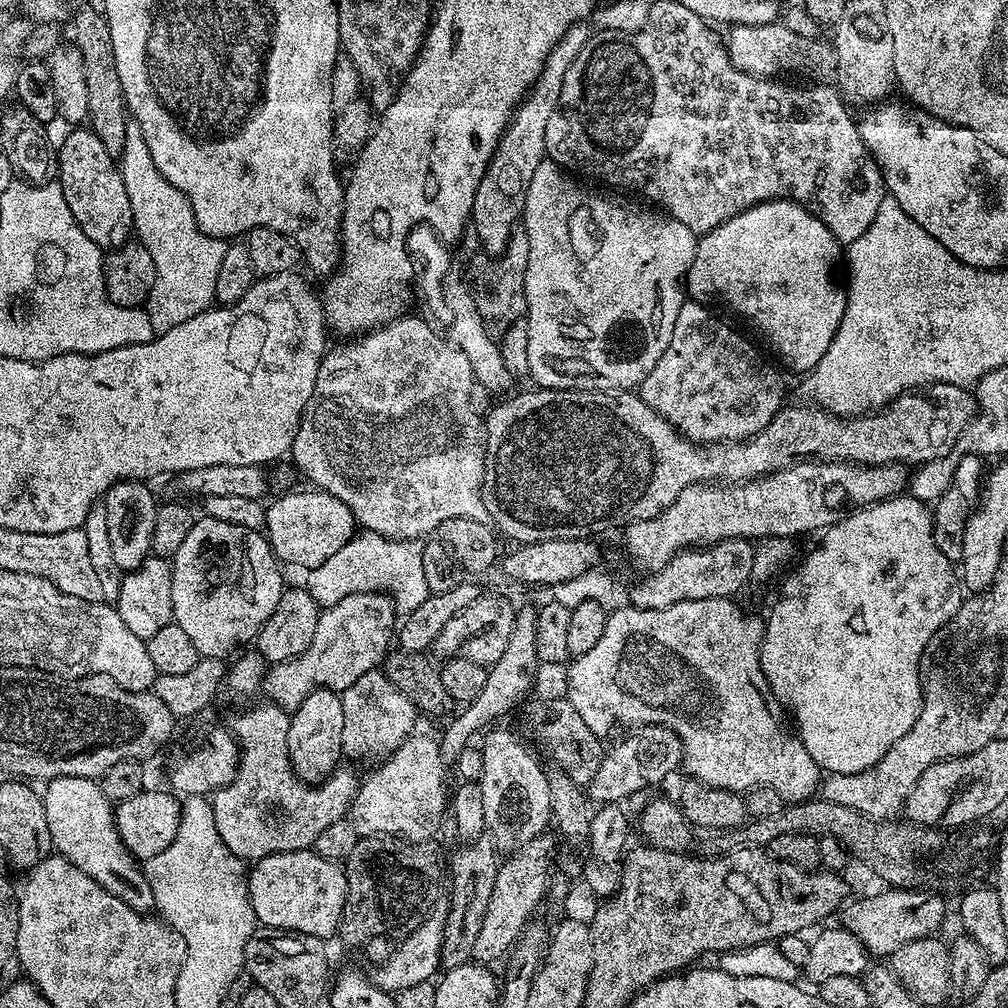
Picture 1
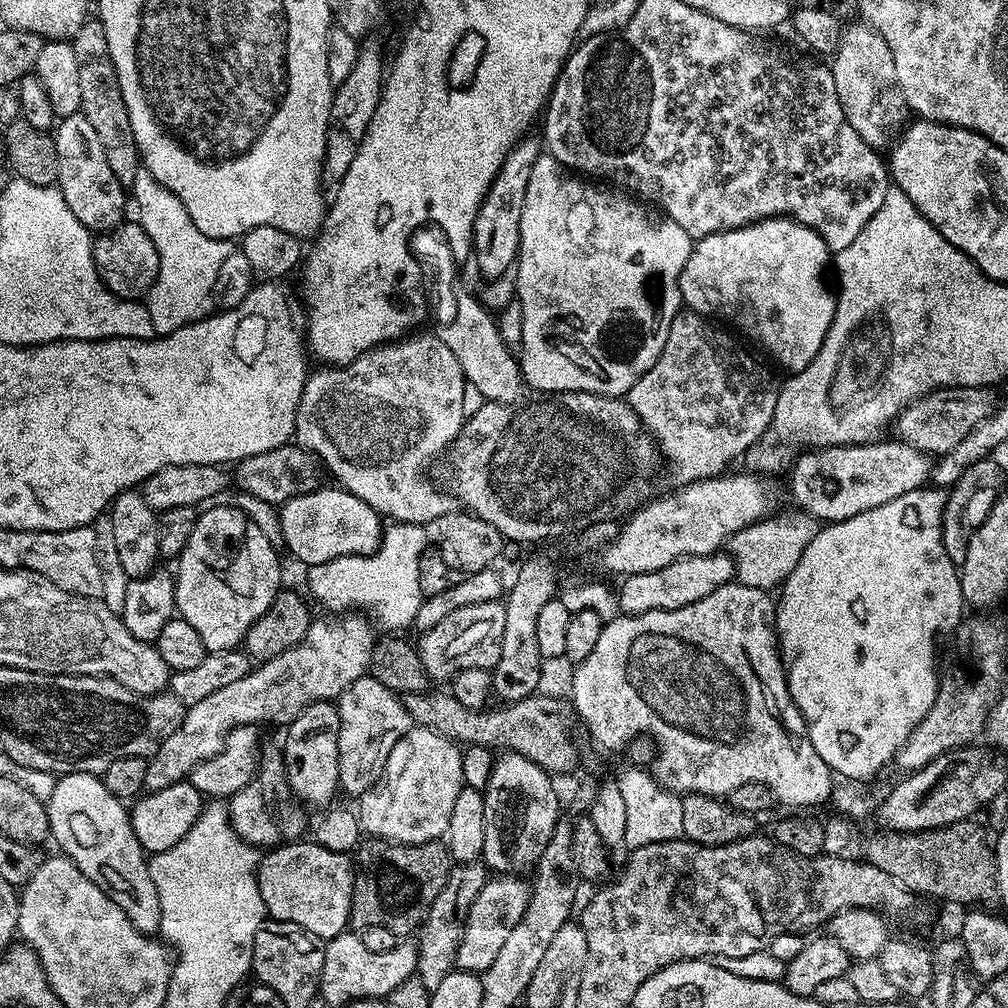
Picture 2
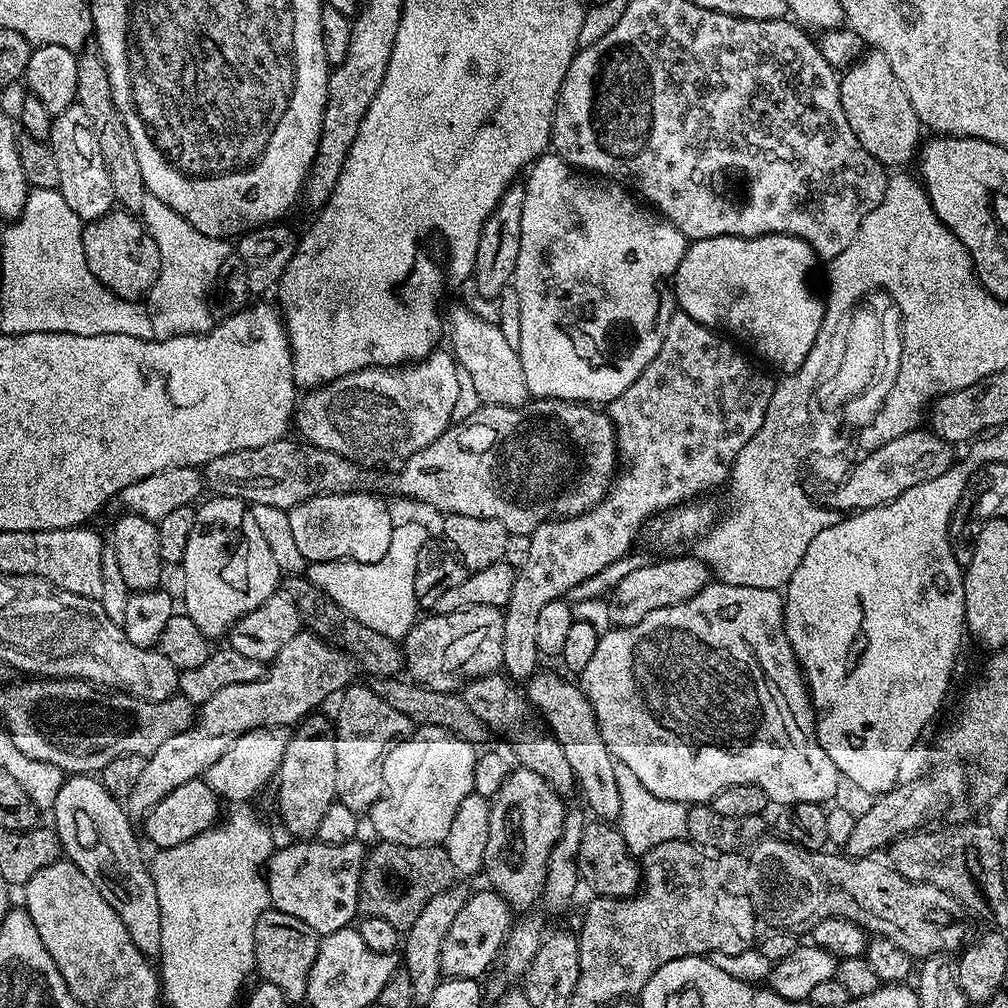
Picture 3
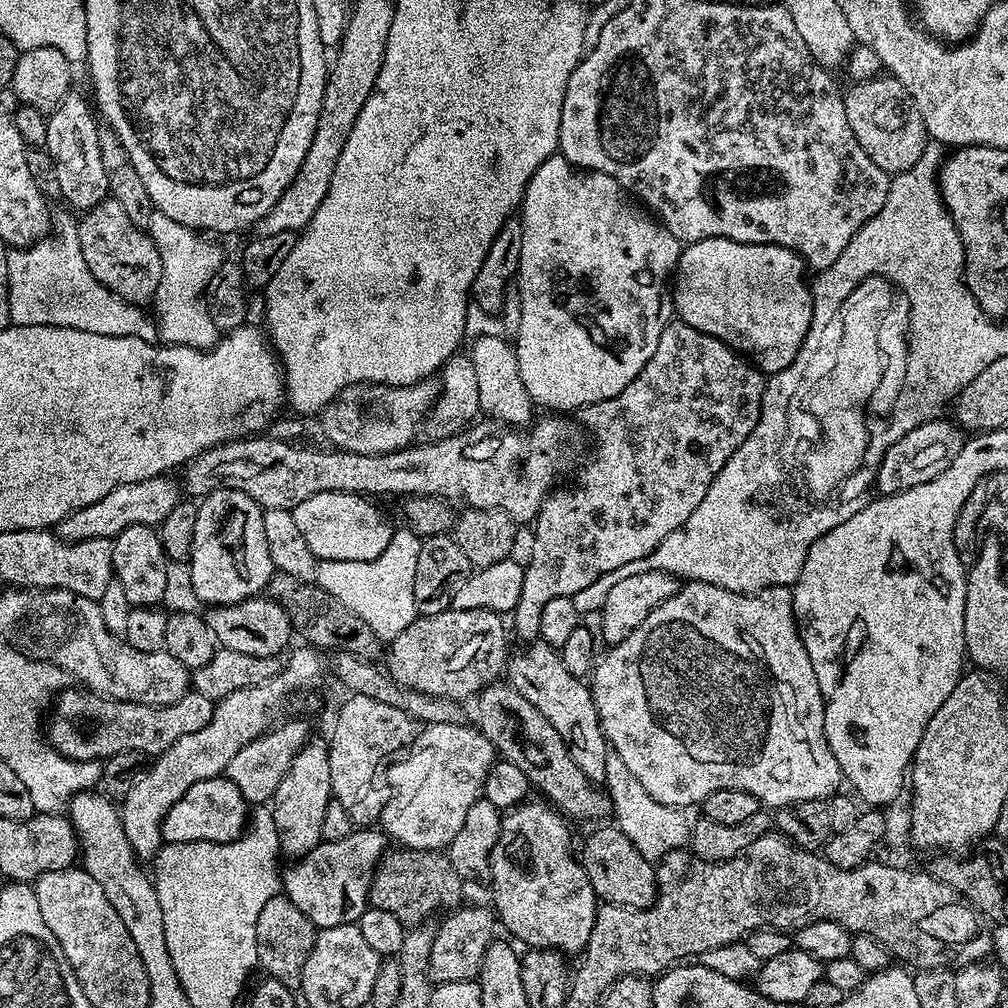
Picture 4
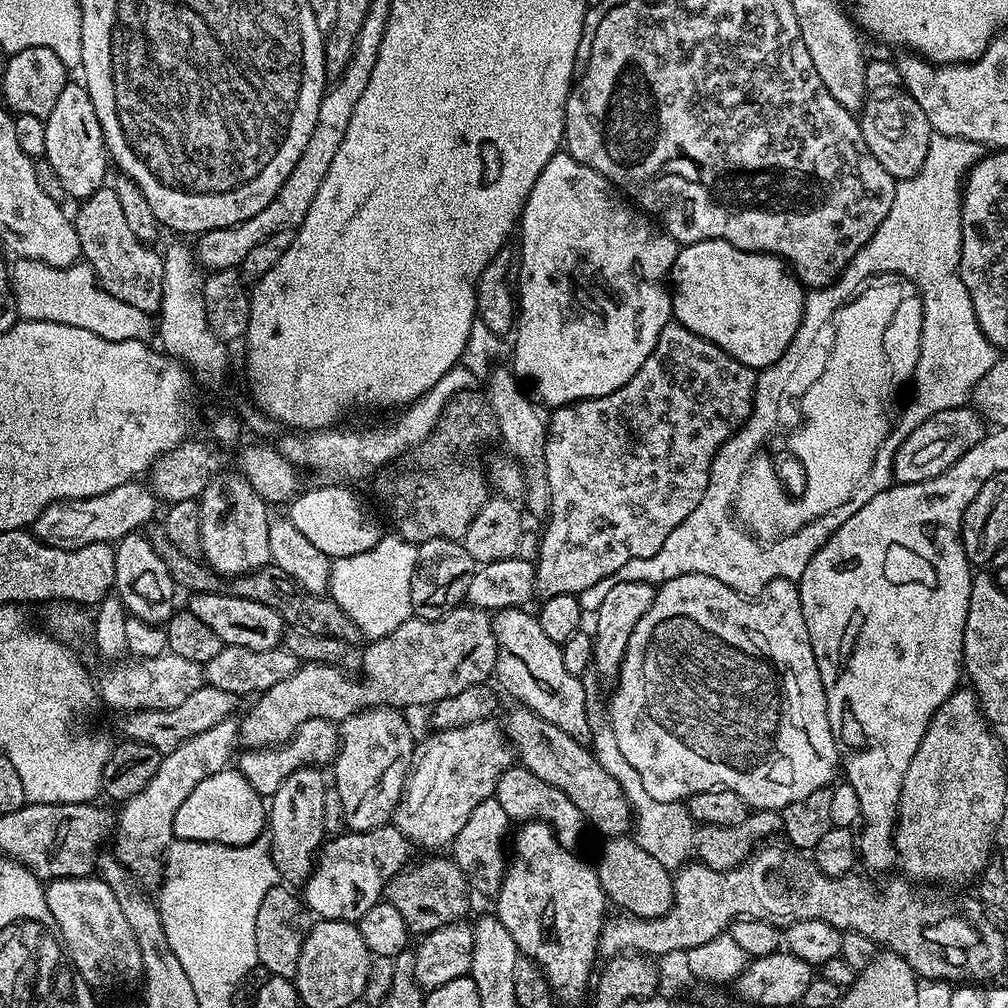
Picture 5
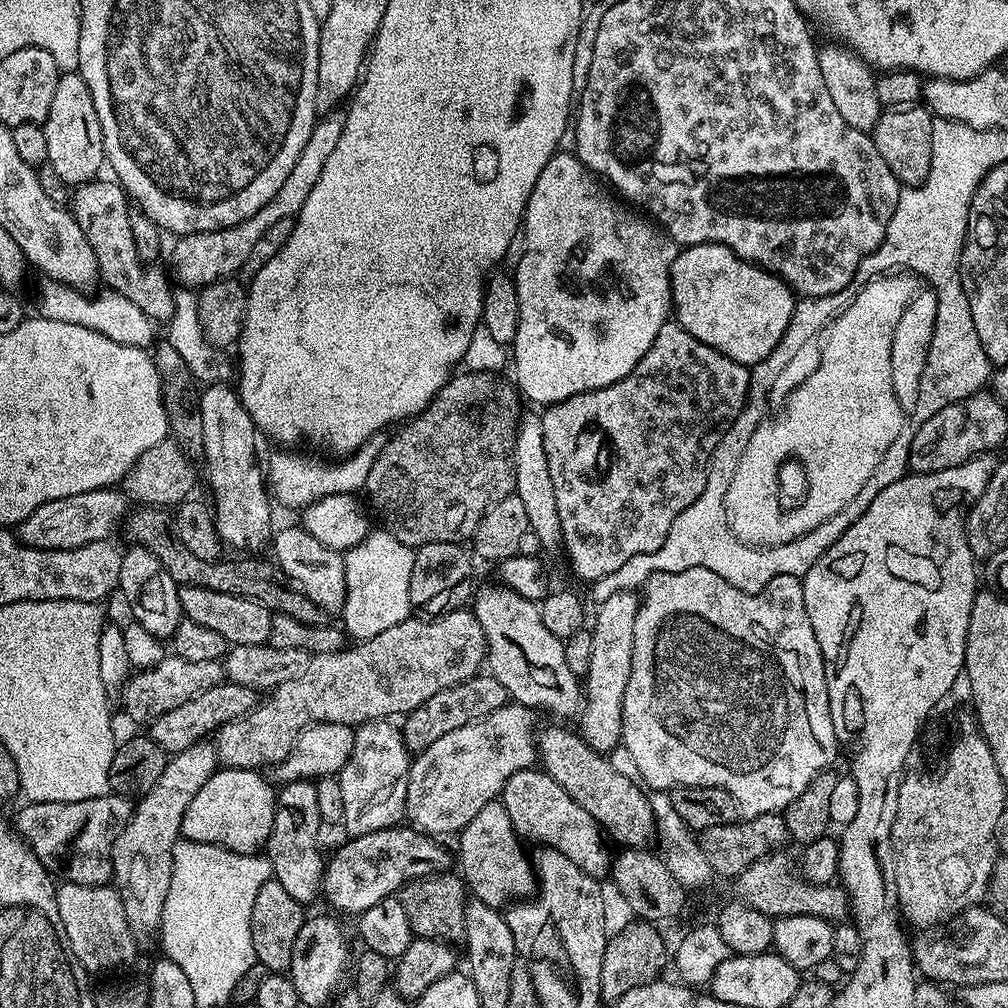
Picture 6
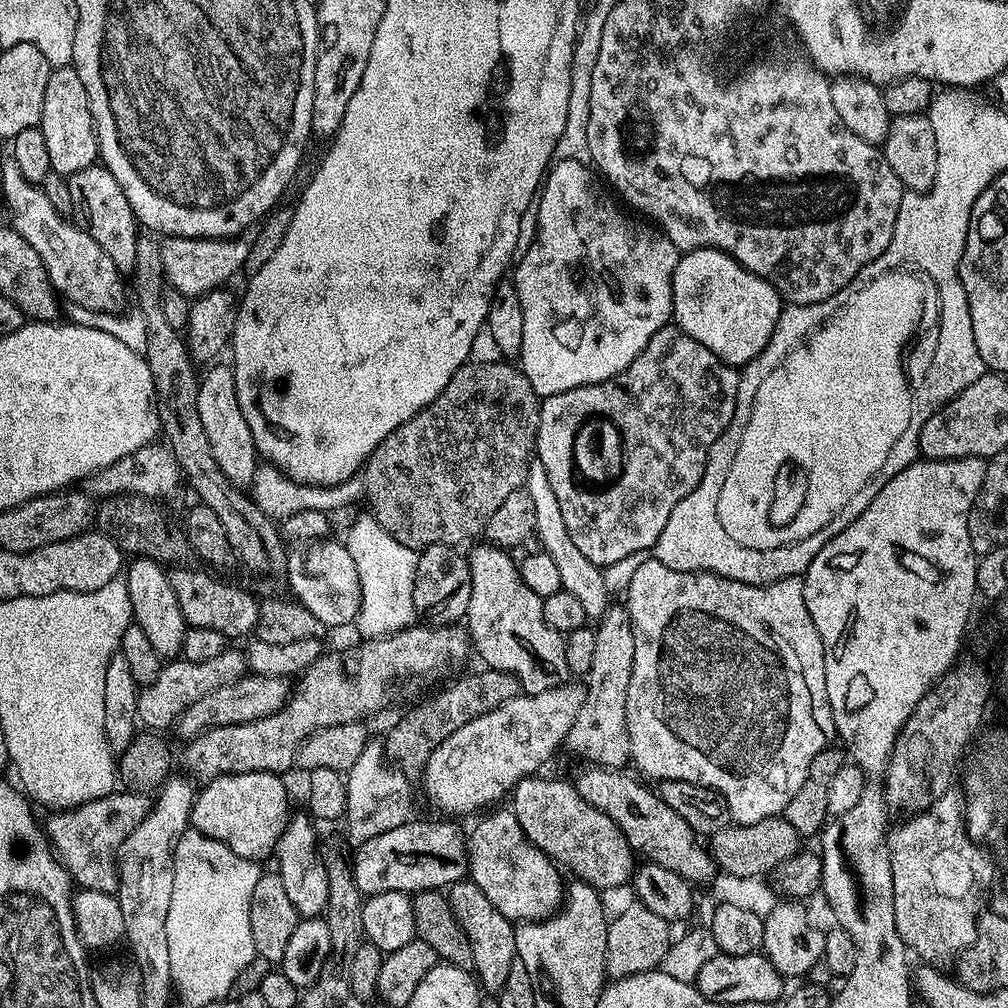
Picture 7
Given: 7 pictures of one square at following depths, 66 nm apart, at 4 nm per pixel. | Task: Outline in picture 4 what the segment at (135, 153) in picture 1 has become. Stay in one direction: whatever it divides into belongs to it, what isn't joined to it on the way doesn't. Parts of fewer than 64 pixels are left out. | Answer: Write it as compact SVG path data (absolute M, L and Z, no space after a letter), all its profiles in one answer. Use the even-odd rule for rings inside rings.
M153 214L146 231L154 246L158 246L158 254L162 258L162 282L158 282L154 297L157 337L165 345L177 344L201 350L215 348L222 333L210 319L204 295L210 278L214 278L214 270L224 263L226 253L212 241L215 239L201 234L195 228L182 226L182 222L174 222L174 218Z

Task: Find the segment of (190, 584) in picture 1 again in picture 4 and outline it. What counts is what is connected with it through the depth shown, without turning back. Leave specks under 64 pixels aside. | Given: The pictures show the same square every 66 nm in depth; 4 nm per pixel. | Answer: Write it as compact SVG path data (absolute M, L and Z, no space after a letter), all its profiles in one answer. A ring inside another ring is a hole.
M219 488L199 501L192 535L192 592L204 606L237 604L261 595L274 571L262 530L264 509L242 490Z

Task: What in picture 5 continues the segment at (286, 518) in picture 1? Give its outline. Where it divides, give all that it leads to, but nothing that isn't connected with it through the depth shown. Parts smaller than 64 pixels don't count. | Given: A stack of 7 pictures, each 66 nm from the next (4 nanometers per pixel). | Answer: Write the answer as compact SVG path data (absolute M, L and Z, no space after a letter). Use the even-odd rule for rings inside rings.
M328 484L325 488L312 488L309 492L301 491L287 508L287 519L291 520L294 526L298 526L298 534L305 536L306 542L311 542L317 550L322 550L322 554L330 558L362 554L376 545L382 535L379 522L368 513L367 506L350 489L339 488L336 484Z

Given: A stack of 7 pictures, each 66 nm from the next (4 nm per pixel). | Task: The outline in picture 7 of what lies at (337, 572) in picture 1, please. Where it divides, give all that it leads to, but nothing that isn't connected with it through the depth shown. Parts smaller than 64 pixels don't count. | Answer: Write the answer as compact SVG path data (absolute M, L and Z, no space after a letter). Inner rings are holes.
M371 514L358 517L349 526L346 543L350 558L354 558L354 566L358 568L358 582L362 586L360 613L354 621L354 628L361 632L361 637L377 640L379 636L389 636L413 627L418 620L414 606L417 549L402 546L402 542L391 536Z

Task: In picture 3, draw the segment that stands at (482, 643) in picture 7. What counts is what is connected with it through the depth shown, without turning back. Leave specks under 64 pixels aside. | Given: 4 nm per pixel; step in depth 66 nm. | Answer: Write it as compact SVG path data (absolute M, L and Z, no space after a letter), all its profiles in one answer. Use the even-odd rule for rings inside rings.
M537 671L526 684L526 696L533 709L541 708L548 722L551 735L562 746L566 754L566 762L570 762L575 783L584 791L583 803L593 817L604 822L616 822L619 818L621 799L618 796L618 785L614 780L614 764L608 752L606 742L602 742L602 734L598 730L596 715L586 694L579 683L563 680L552 672Z

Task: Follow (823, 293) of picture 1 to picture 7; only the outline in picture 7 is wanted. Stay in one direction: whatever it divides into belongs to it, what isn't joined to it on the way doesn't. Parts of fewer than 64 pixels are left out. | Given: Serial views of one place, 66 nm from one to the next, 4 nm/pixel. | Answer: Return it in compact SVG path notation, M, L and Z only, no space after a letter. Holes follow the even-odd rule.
M695 248L692 252L683 253L672 275L672 314L675 327L694 338L694 342L702 342L710 354L733 366L750 362L750 358L754 358L754 354L758 354L762 346L770 342L770 334L774 334L781 307L781 298L774 286L770 286L770 282L758 278L758 274L746 270L734 257L716 248Z

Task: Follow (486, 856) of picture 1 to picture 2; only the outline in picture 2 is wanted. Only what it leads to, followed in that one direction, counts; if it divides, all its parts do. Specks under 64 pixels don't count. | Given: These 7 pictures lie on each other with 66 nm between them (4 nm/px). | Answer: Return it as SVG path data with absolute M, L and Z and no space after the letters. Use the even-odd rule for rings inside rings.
M453 863L450 874L446 878L446 886L438 890L438 898L430 906L430 910L424 916L424 923L418 929L418 962L416 963L416 975L420 977L422 986L429 990L437 988L454 970L456 963L456 948L464 933L464 924L468 920L470 906L474 906L474 898L482 890L482 886L490 878L489 869L483 863L470 864Z

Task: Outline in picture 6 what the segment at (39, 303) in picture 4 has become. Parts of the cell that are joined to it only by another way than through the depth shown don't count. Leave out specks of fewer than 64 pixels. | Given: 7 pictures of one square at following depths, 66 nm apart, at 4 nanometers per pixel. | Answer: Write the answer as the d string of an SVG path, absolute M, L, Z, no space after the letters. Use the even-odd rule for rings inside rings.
M45 279L40 288L40 312L39 315L46 320L57 320L58 322L70 322L74 326L86 326L86 330L94 330L110 342L118 342L122 346L134 346L135 348L151 349L154 344L152 340L152 328L154 321L130 298L122 298L117 292L109 291L108 296L92 297L87 291L71 288L70 285L60 281Z

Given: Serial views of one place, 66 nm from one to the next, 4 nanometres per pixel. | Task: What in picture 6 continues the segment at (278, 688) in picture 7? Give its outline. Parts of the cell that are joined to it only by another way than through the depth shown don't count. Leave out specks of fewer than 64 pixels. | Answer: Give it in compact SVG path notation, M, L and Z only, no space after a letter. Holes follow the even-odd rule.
M221 682L210 690L202 690L202 694L182 702L182 706L177 706L175 710L166 710L166 714L151 721L150 735L154 742L158 742L158 746L162 746L164 752L175 754L201 743L205 738L219 732L222 726L242 718L247 712L252 712L257 703L256 689L250 686Z

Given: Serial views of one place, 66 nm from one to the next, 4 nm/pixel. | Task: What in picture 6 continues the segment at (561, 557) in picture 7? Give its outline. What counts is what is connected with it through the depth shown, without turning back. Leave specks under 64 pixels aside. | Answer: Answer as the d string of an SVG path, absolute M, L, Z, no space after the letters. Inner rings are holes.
M525 415L516 426L516 441L512 443L512 465L516 470L514 494L522 498L531 535L552 552L562 544L562 522L558 518L558 498L554 498L554 482L550 479L550 466L546 462L546 446L542 442L540 416Z

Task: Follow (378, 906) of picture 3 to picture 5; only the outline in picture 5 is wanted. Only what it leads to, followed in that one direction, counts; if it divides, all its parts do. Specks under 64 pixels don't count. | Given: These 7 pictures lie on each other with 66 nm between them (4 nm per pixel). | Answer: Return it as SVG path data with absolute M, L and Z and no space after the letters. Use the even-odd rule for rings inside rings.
M447 855L429 856L432 856L429 860L417 859L411 866L403 868L399 874L390 878L384 888L386 903L394 906L398 914L402 914L402 922L406 922L408 931L412 934L433 932L442 926L461 923L467 917L464 915L468 912L468 896L470 897L468 879L456 861Z

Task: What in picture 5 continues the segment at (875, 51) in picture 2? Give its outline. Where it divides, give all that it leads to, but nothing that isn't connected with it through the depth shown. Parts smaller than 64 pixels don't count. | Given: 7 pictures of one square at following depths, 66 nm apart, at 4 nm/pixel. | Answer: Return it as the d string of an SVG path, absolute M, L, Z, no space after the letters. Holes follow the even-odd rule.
M889 90L869 95L858 113L858 119L870 154L882 162L882 170L886 170L897 182L922 170L922 162L926 162L926 150L930 150L930 138L934 133L922 106L914 102L910 93Z

